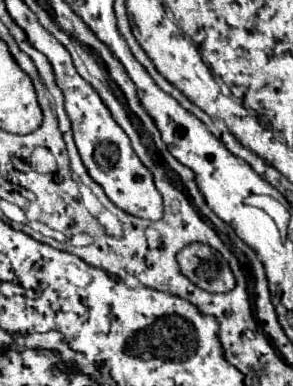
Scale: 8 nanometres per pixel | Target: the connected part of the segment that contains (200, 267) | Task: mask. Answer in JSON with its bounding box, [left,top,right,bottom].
[176,243,236,293]

